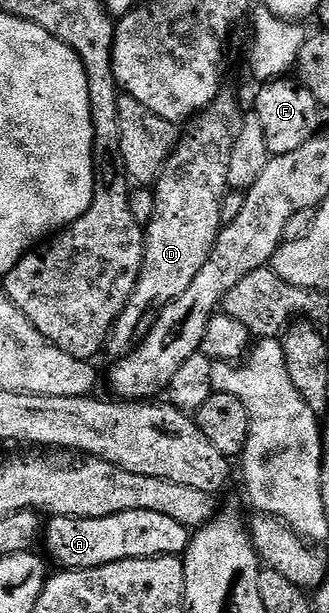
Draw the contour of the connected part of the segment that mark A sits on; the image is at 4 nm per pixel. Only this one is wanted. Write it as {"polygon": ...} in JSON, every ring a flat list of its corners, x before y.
{"polygon":[[122,511,102,519,52,517,49,522,42,529,43,552,52,565,64,571,93,569,125,559,174,557,183,554,190,540,190,531,182,523,155,511]]}

